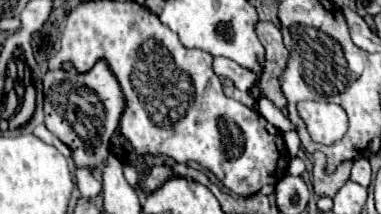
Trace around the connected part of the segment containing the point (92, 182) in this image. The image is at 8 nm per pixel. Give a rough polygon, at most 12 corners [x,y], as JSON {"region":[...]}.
{"region":[[76,166],[74,178],[80,194],[96,196],[102,182],[86,166]]}

